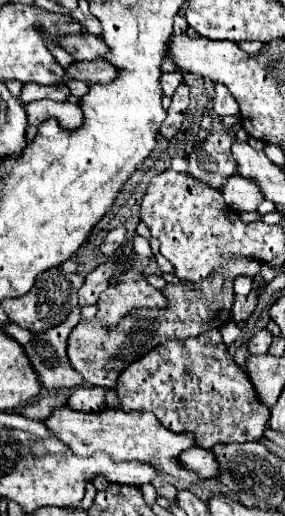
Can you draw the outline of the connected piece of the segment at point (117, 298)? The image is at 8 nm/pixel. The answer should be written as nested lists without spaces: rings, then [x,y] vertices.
[[[127,269],[119,279],[117,287],[107,287],[97,303],[95,319],[101,319],[107,327],[117,327],[121,317],[133,309],[165,309],[167,299],[161,289],[147,283],[147,277],[135,269]]]

